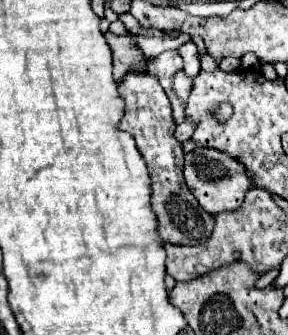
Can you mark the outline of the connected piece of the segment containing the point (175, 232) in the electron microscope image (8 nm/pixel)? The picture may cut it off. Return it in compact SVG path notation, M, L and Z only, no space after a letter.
M148 71L144 73L128 73L124 81L120 83L120 95L126 101L126 113L122 121L122 129L128 131L138 151L142 153L150 179L152 179L152 209L158 215L160 221L160 237L168 243L176 245L200 245L200 241L206 241L212 235L214 229L214 217L210 213L204 213L196 201L196 197L190 193L190 189L184 183L182 167L184 167L184 151L182 143L176 141L174 129L176 123L172 119L170 101Z

